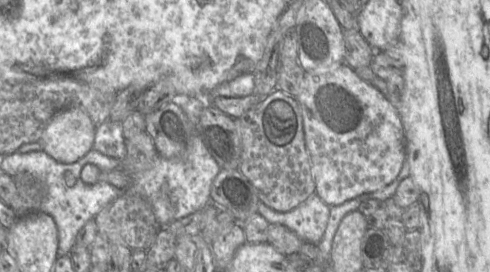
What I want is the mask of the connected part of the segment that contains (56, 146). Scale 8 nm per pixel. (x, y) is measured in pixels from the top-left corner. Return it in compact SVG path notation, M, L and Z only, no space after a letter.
M63 108L45 127L41 137L42 150L58 162L74 163L93 149L96 127L83 109Z

